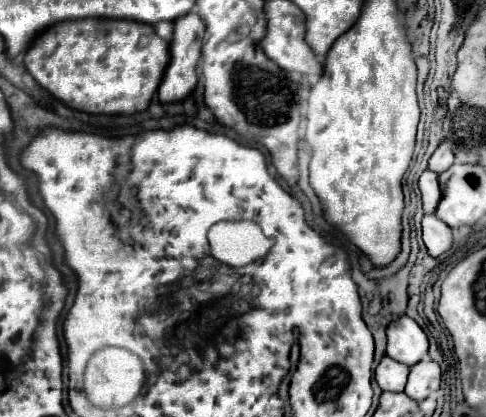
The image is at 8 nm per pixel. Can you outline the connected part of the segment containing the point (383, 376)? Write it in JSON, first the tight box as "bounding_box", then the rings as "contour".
{"bounding_box":[375,356,409,392],"contour":[[[383,356],[383,360],[375,370],[375,380],[379,388],[389,392],[403,392],[407,384],[407,376],[409,376],[409,368],[389,356]]]}

